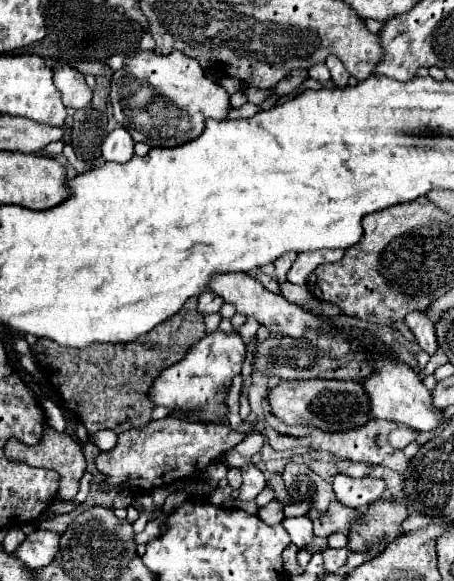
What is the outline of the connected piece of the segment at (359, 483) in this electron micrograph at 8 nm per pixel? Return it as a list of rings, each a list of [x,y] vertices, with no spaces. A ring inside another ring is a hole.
[[[334,475],[332,489],[336,493],[336,499],[342,501],[342,505],[362,511],[368,507],[368,503],[382,499],[386,485],[384,485],[384,481],[370,479],[370,477],[352,479],[346,475]]]

